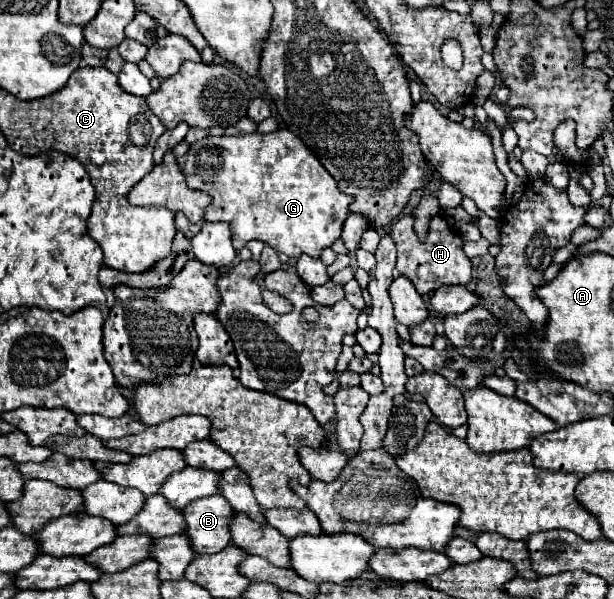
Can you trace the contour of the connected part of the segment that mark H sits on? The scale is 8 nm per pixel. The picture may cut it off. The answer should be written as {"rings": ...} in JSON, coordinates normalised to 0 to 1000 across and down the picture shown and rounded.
{"rings":[[[660,357],[637,377],[637,394],[647,407],[647,454],[663,461],[679,487],[699,491],[725,474],[764,474],[767,471],[767,434],[754,421],[754,397],[735,381],[731,367],[718,357],[699,364],[699,384],[692,401],[682,401],[676,387],[676,361]]]}

